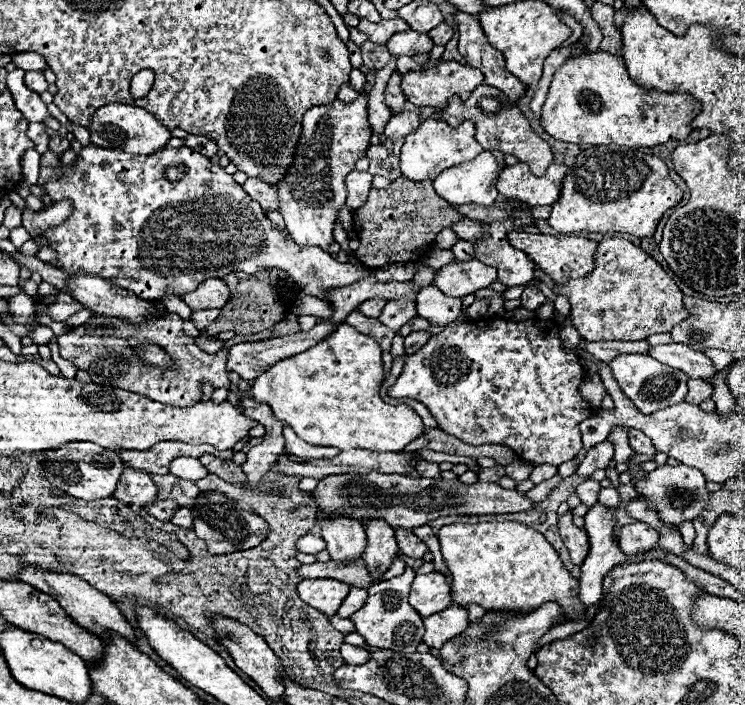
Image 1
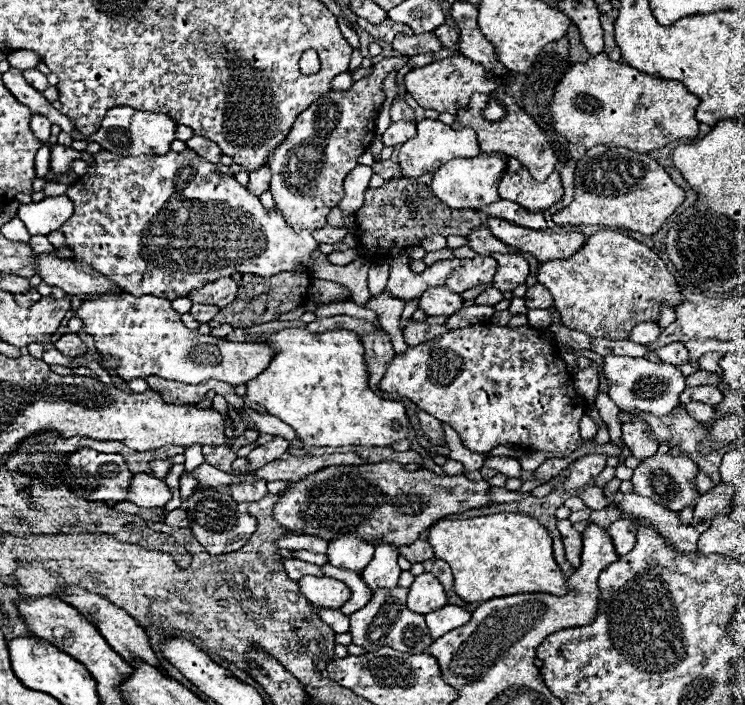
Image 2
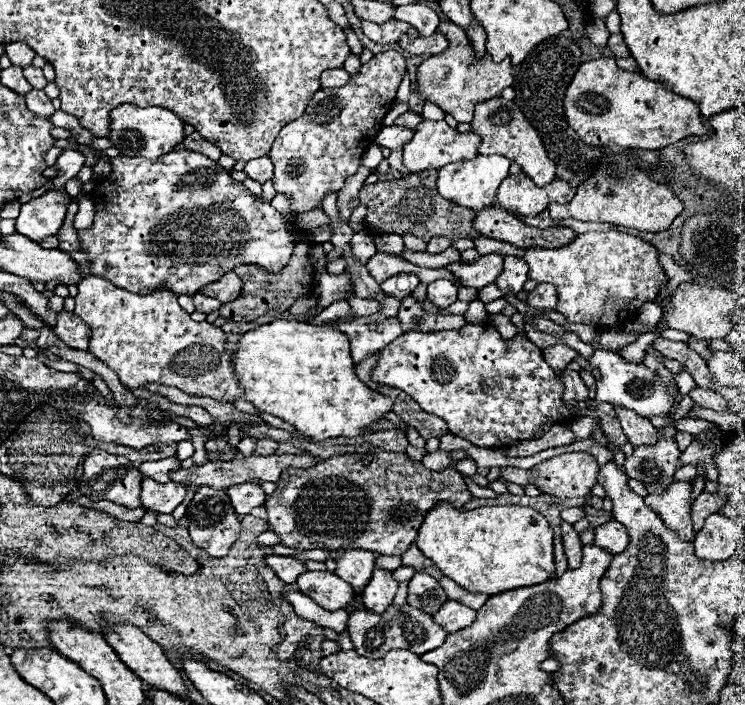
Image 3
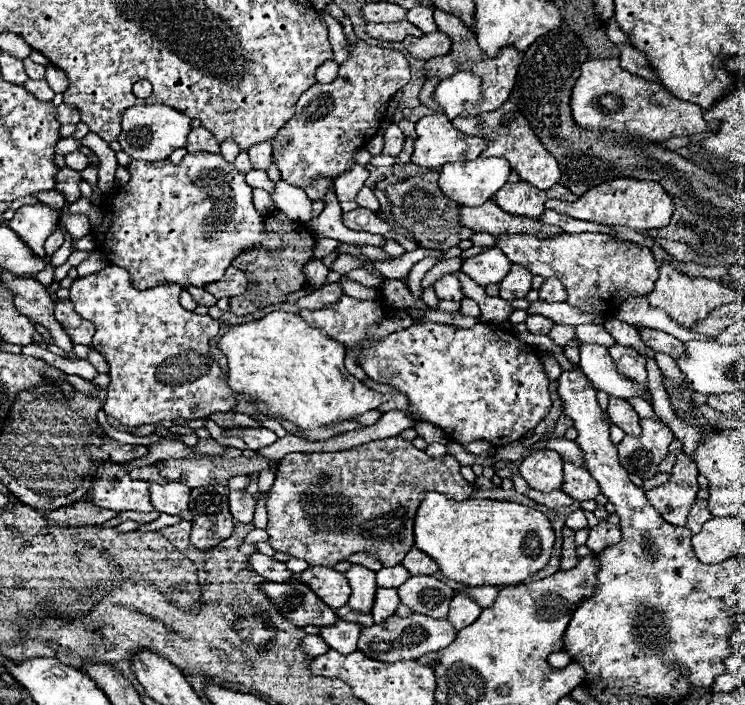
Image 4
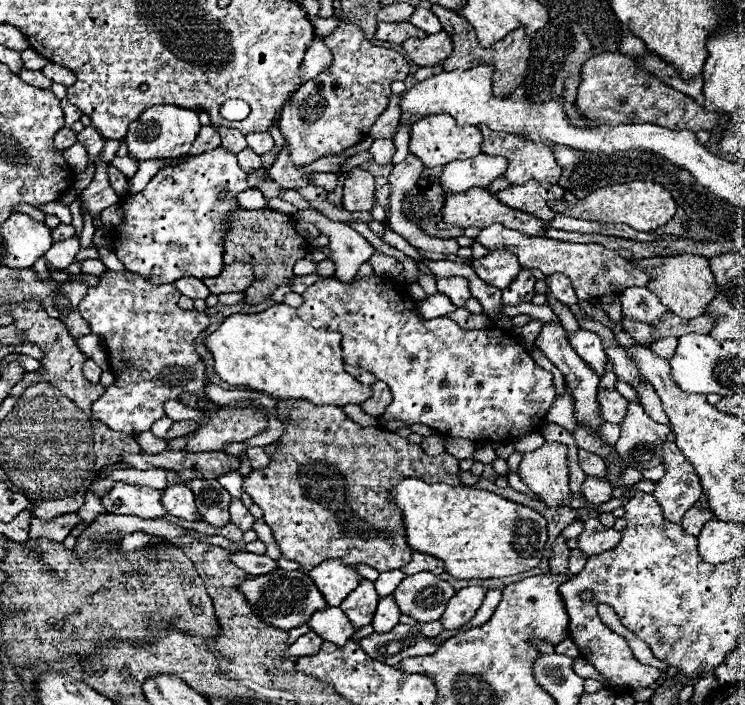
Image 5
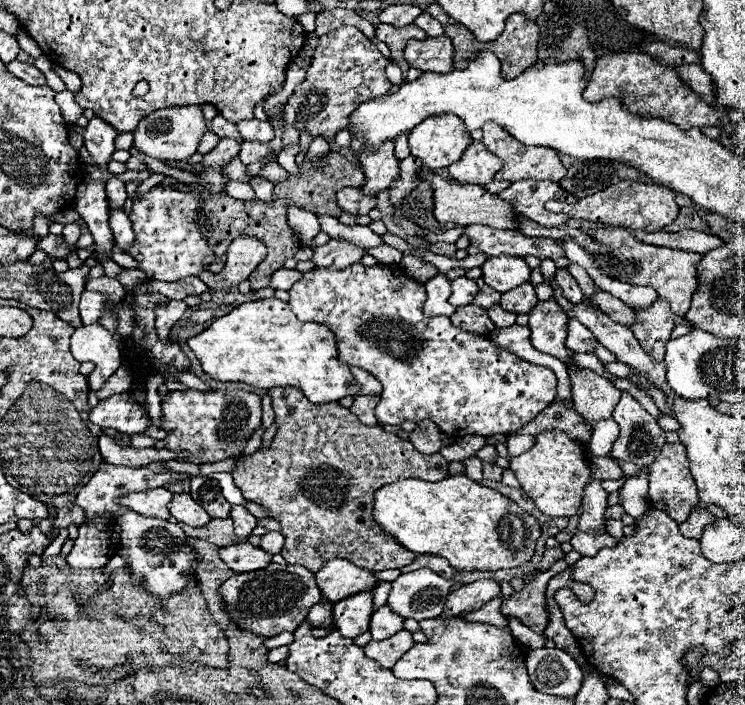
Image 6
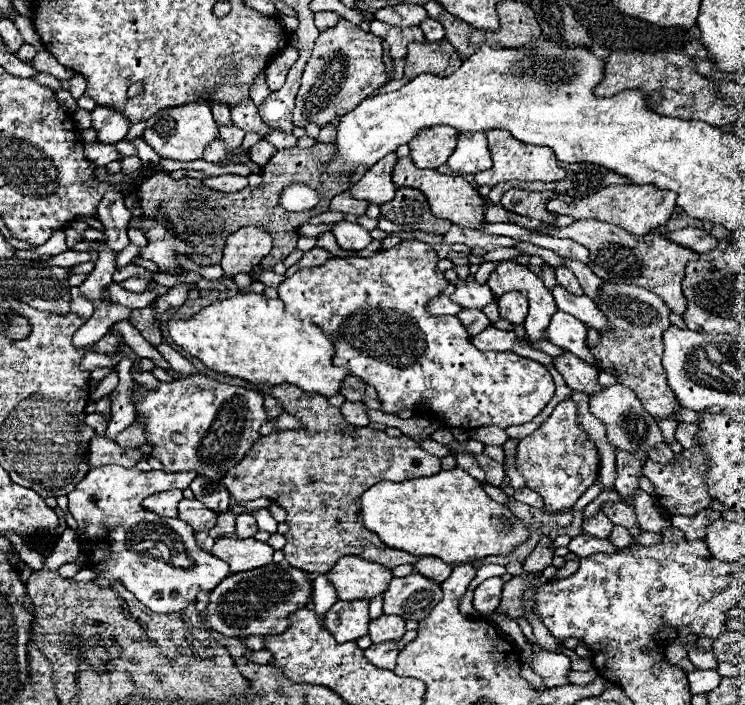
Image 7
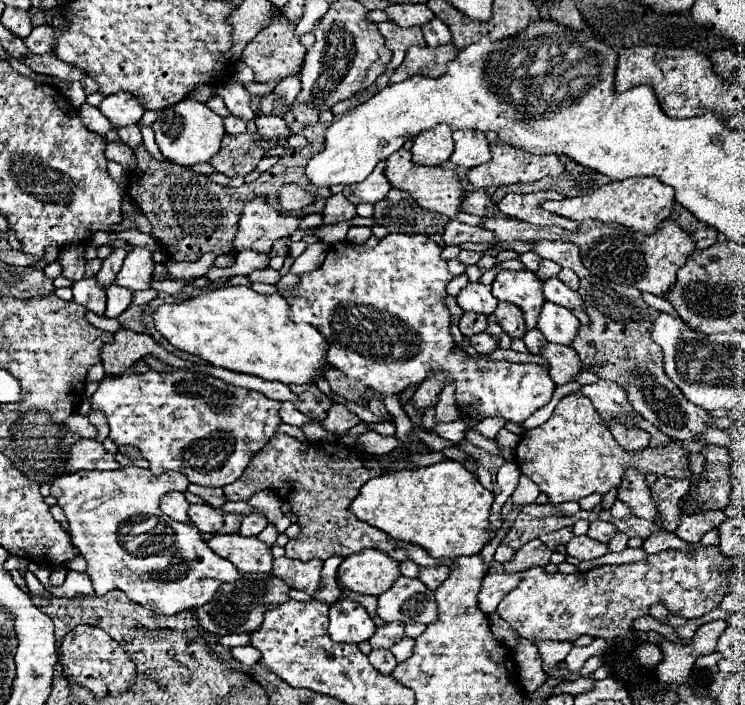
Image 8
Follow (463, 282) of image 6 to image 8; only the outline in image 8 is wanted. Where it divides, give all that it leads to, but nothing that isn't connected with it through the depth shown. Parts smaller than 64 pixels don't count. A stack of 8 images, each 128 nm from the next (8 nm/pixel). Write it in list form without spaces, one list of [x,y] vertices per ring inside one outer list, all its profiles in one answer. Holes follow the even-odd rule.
[[[470,282],[466,288],[460,290],[456,296],[458,306],[464,312],[478,312],[478,314],[492,314],[496,310],[498,298],[492,296],[492,288],[480,282]]]

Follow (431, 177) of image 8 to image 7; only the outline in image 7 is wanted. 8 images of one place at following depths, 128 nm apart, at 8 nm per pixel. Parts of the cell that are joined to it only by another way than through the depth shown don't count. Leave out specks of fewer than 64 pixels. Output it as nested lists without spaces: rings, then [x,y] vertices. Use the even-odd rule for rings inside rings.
[[[404,156],[404,158],[398,158],[392,178],[398,188],[412,186],[416,190],[422,190],[428,198],[432,214],[436,214],[438,218],[448,218],[452,224],[460,224],[460,226],[468,226],[468,228],[480,228],[482,224],[486,224],[484,206],[488,206],[488,198],[480,196],[478,190],[462,176],[454,176],[454,174],[446,176],[436,170],[420,170],[412,164],[412,160],[408,156]]]

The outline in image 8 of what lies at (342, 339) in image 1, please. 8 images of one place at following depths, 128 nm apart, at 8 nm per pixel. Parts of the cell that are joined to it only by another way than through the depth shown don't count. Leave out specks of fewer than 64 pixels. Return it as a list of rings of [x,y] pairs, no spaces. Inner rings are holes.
[[[232,286],[220,288],[178,304],[162,304],[154,314],[156,330],[178,350],[188,354],[200,356],[202,360],[210,362],[212,366],[226,368],[240,374],[258,376],[270,382],[284,382],[284,384],[316,384],[318,376],[324,376],[326,368],[332,368],[326,362],[328,342],[326,338],[312,326],[294,324],[288,318],[288,304],[278,294],[258,294],[248,286]]]

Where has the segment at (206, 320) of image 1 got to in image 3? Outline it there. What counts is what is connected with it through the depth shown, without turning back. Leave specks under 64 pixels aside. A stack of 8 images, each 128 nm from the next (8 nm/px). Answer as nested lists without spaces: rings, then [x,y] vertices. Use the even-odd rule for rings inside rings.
[[[194,294],[194,306],[198,312],[202,314],[212,314],[214,310],[218,310],[222,304],[216,300],[216,298],[208,298],[208,296],[202,296],[202,294]]]

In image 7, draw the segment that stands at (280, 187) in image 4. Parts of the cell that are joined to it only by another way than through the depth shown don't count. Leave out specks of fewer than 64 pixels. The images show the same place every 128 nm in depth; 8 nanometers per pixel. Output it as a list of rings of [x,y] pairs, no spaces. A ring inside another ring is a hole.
[[[312,248],[310,252],[306,252],[306,254],[302,256],[302,260],[298,262],[298,266],[300,266],[300,268],[304,268],[304,266],[308,266],[308,268],[312,268],[312,266],[322,266],[328,258],[334,258],[334,254],[330,254],[330,252],[324,250],[324,248]]]

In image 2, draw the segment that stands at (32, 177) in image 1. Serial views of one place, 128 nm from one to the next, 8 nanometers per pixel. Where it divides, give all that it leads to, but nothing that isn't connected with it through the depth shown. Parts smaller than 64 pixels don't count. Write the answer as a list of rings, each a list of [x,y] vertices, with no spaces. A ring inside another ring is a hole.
[[[42,146],[36,152],[36,178],[44,178],[50,170],[50,146]]]

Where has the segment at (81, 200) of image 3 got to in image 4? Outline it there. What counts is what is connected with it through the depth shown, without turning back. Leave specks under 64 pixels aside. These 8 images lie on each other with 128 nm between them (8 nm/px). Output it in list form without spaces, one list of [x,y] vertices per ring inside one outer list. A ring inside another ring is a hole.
[[[68,204],[62,208],[62,224],[66,226],[68,234],[74,238],[74,240],[80,240],[82,236],[86,236],[90,232],[90,220],[86,214],[68,214]]]

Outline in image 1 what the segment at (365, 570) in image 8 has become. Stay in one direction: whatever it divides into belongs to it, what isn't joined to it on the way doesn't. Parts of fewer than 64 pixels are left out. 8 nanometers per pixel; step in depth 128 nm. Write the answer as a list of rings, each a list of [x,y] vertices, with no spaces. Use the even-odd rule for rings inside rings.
[[[308,578],[298,584],[300,598],[320,610],[322,614],[336,614],[346,596],[350,594],[350,584],[332,580],[332,578]]]

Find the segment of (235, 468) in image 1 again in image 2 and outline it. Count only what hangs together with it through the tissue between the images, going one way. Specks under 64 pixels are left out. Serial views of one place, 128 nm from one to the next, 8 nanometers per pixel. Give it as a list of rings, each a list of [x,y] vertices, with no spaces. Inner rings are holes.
[[[226,444],[226,446],[204,446],[204,460],[212,466],[220,466],[220,470],[232,472],[232,462],[236,460],[236,452]]]

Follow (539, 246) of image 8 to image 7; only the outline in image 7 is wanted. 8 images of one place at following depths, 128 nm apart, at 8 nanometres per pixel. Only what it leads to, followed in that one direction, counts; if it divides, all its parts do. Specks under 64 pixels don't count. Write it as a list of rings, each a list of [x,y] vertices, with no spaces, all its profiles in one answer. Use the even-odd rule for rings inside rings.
[[[566,260],[566,268],[570,268],[576,274],[576,278],[580,280],[580,286],[582,286],[584,294],[596,302],[598,294],[600,294],[600,286],[604,284],[604,280],[598,278],[588,266],[584,266],[580,262],[574,262],[574,260]]]

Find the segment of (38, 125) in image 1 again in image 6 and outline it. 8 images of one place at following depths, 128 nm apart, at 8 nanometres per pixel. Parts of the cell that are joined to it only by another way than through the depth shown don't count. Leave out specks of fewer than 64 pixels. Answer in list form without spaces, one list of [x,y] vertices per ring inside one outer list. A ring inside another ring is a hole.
[[[14,60],[14,62],[6,64],[6,68],[8,68],[12,74],[16,74],[20,80],[30,82],[32,86],[42,86],[42,84],[46,84],[44,74],[42,74],[38,68],[34,68],[32,64],[22,64],[22,62]]]

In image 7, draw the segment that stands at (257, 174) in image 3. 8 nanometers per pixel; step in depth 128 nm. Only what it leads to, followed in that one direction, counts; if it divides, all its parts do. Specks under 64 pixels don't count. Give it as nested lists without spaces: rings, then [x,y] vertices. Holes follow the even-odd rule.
[[[242,102],[240,106],[232,108],[232,124],[240,126],[244,132],[256,132],[262,138],[270,134],[270,126],[264,124],[258,116],[258,108],[252,102]]]

